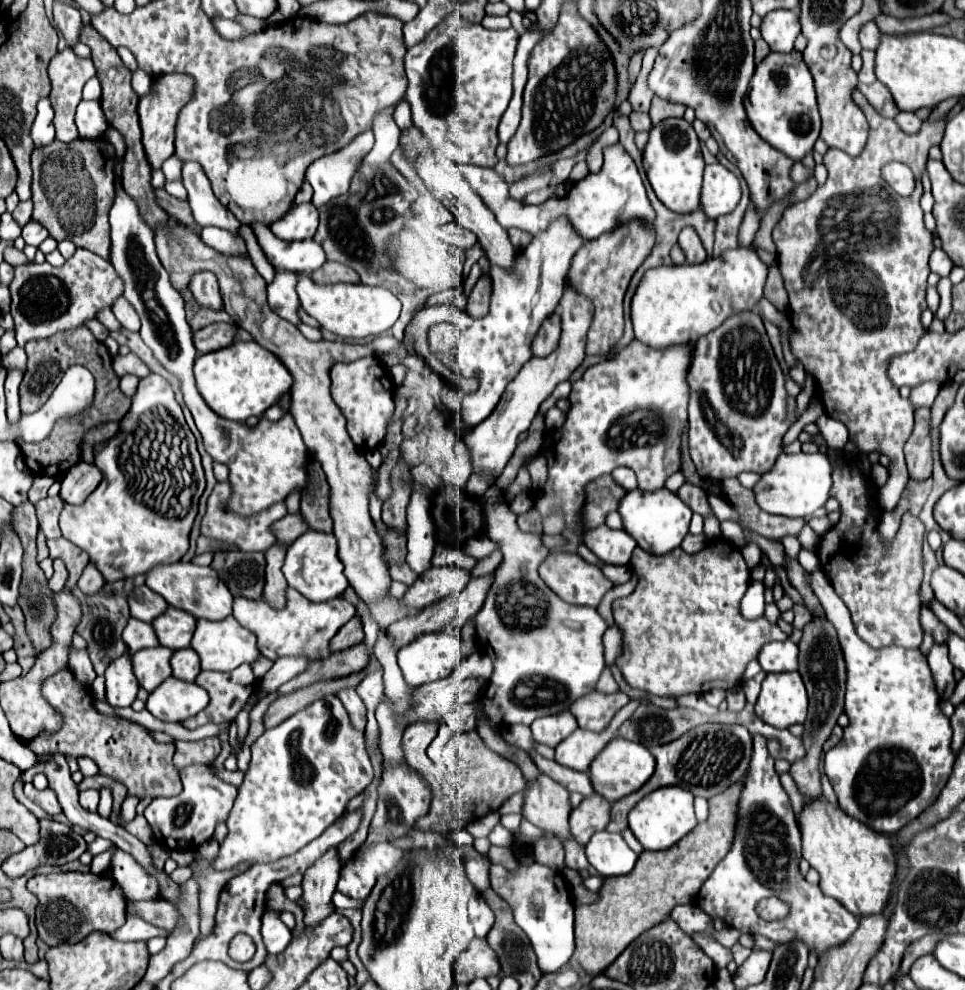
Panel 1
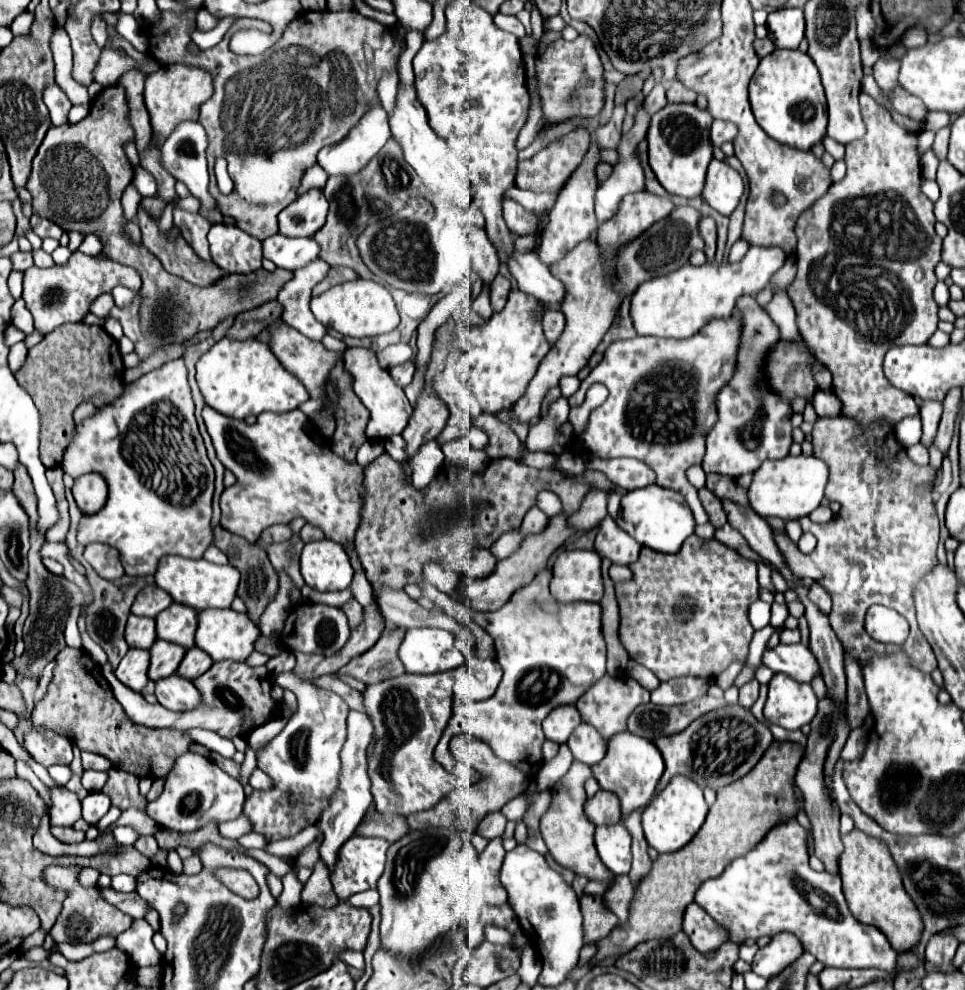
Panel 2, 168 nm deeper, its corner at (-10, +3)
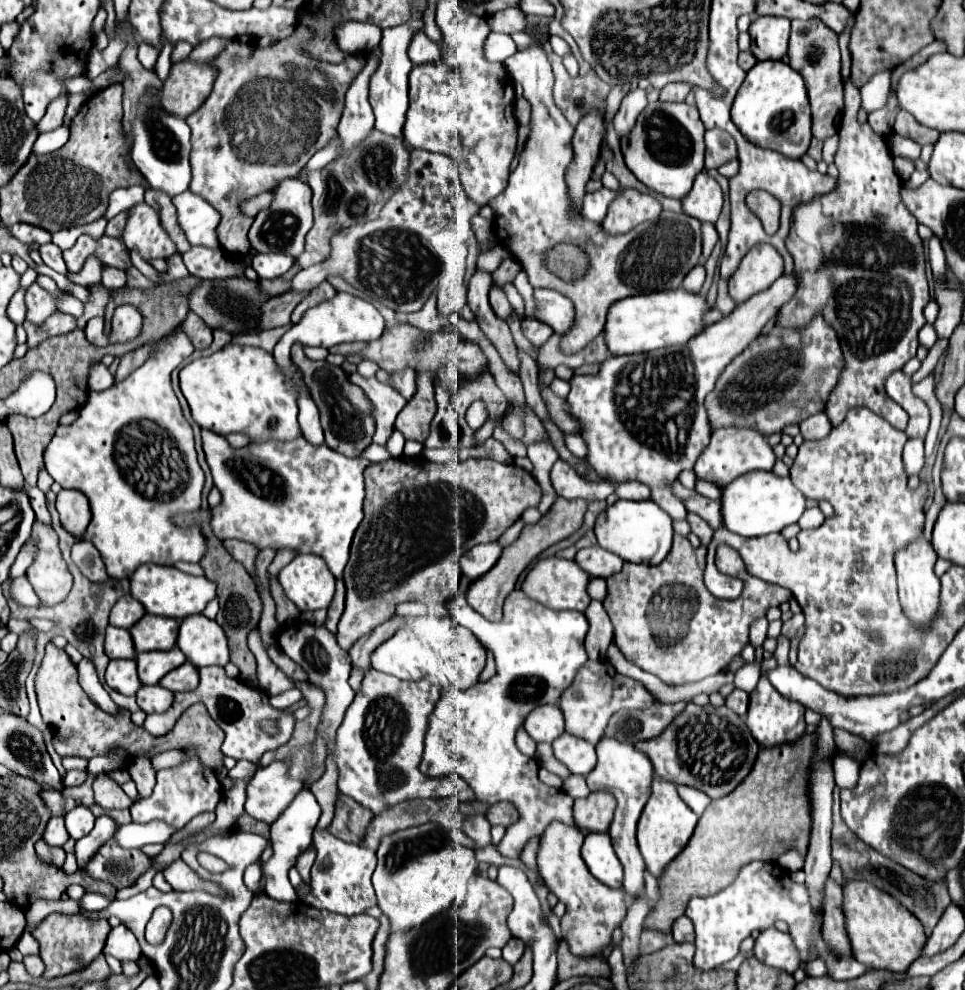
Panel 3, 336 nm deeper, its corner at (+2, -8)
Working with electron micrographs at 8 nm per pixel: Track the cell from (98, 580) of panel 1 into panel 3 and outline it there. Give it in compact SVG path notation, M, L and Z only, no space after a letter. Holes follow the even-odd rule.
M76 541L72 547L72 561L78 565L84 577L88 577L94 583L104 583L108 581L106 567L102 563L100 553L94 549L92 543L88 541Z

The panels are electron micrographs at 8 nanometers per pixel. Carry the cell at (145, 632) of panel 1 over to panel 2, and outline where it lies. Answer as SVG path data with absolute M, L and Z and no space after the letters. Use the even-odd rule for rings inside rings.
M130 614L124 638L126 638L130 648L148 650L152 646L152 642L156 640L154 632L156 632L156 628L154 628L154 620L152 618L140 618L140 616Z

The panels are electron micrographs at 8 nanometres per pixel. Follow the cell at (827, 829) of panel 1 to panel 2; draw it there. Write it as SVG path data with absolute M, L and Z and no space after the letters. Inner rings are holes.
M852 830L850 834L842 836L842 844L844 852L840 856L840 878L852 916L862 924L880 928L896 952L914 948L920 942L924 922L920 910L904 890L902 878L884 842L868 838L868 834L860 830Z

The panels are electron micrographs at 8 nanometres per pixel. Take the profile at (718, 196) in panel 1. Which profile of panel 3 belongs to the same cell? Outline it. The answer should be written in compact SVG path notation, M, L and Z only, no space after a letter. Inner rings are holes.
M702 171L696 177L690 193L684 197L682 209L684 213L696 217L698 221L716 223L722 211L722 203L724 203L724 193L720 185L706 171Z

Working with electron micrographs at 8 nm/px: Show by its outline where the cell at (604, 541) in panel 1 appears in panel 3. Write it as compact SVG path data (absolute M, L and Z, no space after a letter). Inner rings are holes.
M600 545L580 549L580 551L576 553L576 563L578 563L586 573L590 573L592 577L604 577L604 579L610 577L610 575L620 573L620 569L622 569L622 565L624 565L624 561L622 561L618 555L606 551L606 549L600 547Z

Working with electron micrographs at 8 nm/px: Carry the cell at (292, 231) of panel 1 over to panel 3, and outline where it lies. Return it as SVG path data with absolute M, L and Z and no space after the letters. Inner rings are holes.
M286 179L274 191L274 201L268 209L262 209L250 227L250 243L252 249L258 253L286 253L298 257L304 251L304 237L312 229L312 205L310 205L312 191L300 179Z

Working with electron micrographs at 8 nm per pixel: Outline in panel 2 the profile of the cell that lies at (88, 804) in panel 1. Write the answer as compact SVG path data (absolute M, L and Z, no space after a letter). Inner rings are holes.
M90 792L82 800L82 818L88 824L96 824L108 812L108 808L110 808L110 798L106 794L102 794L102 792Z

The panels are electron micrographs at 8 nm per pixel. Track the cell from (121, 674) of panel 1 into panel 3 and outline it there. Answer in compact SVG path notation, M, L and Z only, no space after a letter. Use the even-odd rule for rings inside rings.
M114 659L106 671L106 683L114 691L122 695L136 695L142 687L136 675L136 661L134 659Z

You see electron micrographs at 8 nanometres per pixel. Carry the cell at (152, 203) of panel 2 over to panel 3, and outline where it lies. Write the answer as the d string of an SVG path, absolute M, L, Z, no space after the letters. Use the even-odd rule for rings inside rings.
M122 211L122 213L118 213L116 217L112 217L112 219L108 221L106 235L122 237L122 233L124 233L124 229L126 229L126 221L128 221L128 211Z

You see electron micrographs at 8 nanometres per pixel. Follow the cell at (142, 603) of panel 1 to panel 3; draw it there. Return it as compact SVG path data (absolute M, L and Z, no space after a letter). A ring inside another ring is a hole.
M124 595L118 599L118 603L112 607L110 613L110 625L114 627L132 627L132 623L140 621L140 617L146 615L146 611L142 609L144 605L140 601L136 601L132 595Z

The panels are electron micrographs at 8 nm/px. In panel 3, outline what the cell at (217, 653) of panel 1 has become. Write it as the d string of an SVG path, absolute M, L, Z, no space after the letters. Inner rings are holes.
M204 615L184 617L178 631L178 647L198 669L206 665L224 667L230 663L230 647L224 629Z

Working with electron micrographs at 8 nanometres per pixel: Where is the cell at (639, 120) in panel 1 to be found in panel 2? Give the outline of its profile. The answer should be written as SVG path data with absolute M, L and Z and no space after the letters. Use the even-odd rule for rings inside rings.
M656 84L654 90L646 96L646 110L648 110L650 114L654 114L654 112L658 112L664 104L666 104L666 88L664 88L664 84Z

